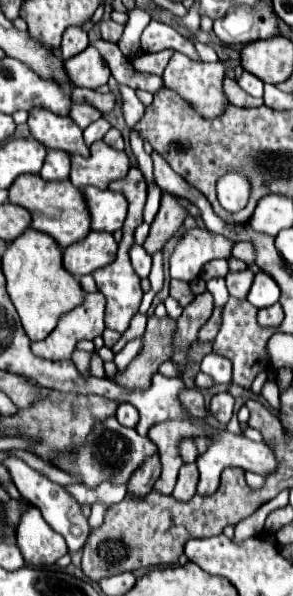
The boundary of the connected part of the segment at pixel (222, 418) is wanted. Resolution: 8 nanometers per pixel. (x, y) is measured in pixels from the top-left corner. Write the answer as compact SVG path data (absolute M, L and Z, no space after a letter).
M229 393L213 395L213 399L209 403L209 413L225 427L233 415L233 397Z

